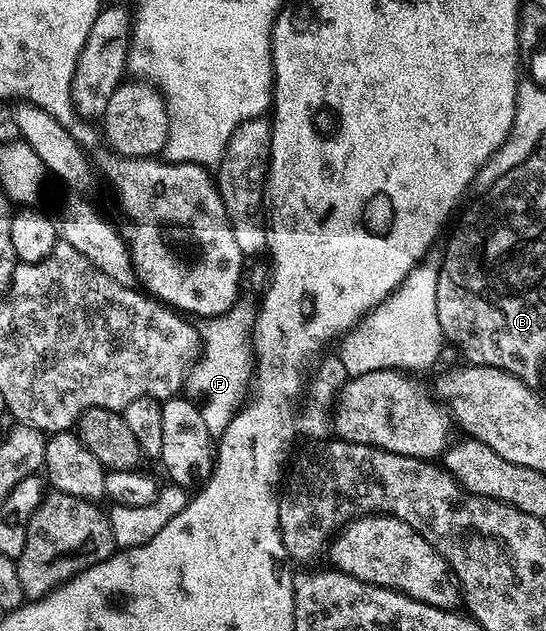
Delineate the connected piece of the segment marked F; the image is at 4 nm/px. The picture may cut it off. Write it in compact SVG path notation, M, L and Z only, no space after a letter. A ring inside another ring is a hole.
M237 306L224 315L209 317L199 325L201 357L189 373L186 388L190 390L189 397L199 406L202 422L214 440L225 432L236 412L243 407L250 390L254 376L253 321L253 313Z

